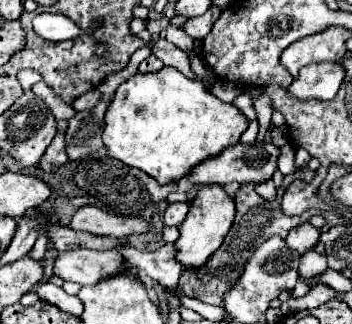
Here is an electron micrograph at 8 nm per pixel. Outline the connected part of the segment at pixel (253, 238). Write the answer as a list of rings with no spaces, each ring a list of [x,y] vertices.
[[[243,184],[237,190],[237,194],[235,194],[237,196],[237,216],[235,216],[235,222],[233,222],[231,230],[225,236],[225,242],[219,246],[219,250],[215,254],[209,256],[209,260],[205,262],[205,266],[201,266],[197,270],[191,270],[191,268],[183,270],[175,292],[183,294],[183,296],[189,296],[189,298],[197,298],[199,302],[223,306],[225,292],[229,292],[235,286],[235,282],[243,274],[243,268],[245,268],[247,260],[255,254],[257,246],[261,242],[265,242],[267,238],[275,236],[275,234],[281,236],[281,238],[285,238],[291,228],[307,222],[315,214],[315,210],[307,210],[307,214],[301,214],[301,216],[291,216],[291,218],[285,216],[281,212],[281,208],[279,208],[283,192],[285,192],[285,188],[281,186],[277,190],[277,198],[273,202],[267,202],[265,198],[261,198],[255,192],[255,184]]]

